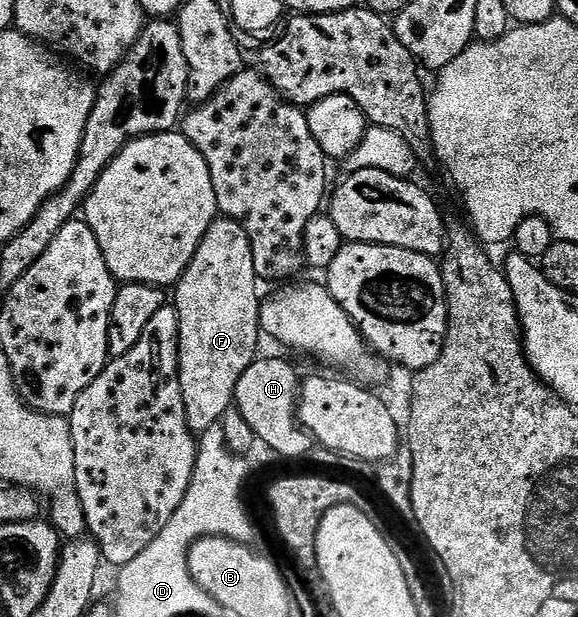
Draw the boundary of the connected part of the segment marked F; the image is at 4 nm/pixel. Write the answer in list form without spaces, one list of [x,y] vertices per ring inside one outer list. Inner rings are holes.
[[[219,216],[200,239],[192,263],[172,289],[172,304],[178,313],[180,391],[188,427],[196,435],[219,424],[229,409],[231,412],[236,383],[259,356],[262,311],[258,288],[248,231],[230,217]]]

